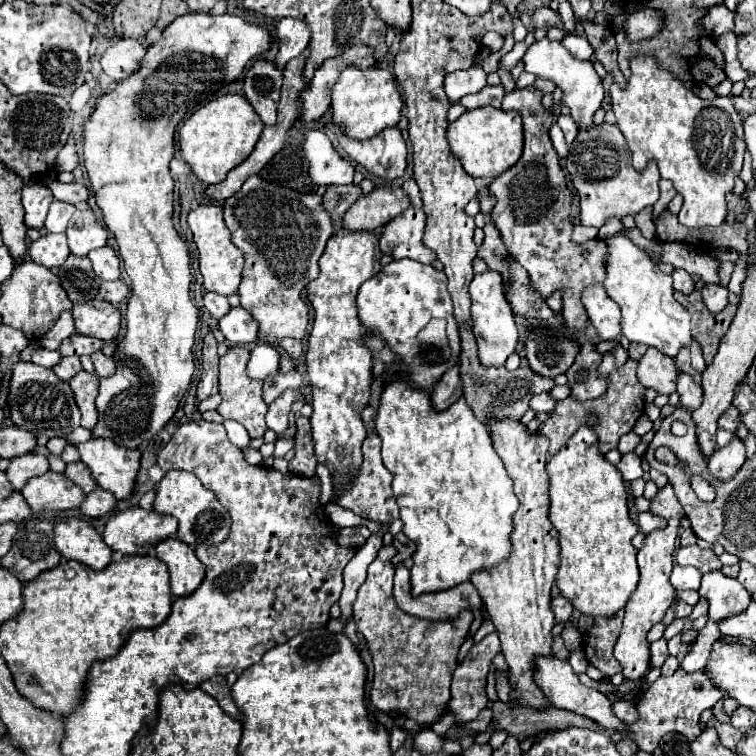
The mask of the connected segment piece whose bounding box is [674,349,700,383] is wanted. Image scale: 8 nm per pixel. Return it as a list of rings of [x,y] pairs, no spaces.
[[[682,349],[678,355],[676,355],[676,367],[680,373],[688,373],[696,383],[700,383],[700,373],[696,373],[692,367],[690,367],[690,349]]]

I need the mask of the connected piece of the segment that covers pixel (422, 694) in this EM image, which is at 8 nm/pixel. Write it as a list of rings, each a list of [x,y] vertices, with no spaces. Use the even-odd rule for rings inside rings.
[[[382,547],[378,551],[378,557],[368,567],[368,577],[358,591],[358,599],[354,601],[354,621],[366,639],[374,663],[370,703],[386,715],[396,711],[418,725],[430,725],[446,711],[450,701],[450,681],[458,665],[458,649],[472,623],[472,613],[464,611],[456,621],[428,621],[426,625],[424,619],[400,611],[392,597],[392,557],[394,547]]]

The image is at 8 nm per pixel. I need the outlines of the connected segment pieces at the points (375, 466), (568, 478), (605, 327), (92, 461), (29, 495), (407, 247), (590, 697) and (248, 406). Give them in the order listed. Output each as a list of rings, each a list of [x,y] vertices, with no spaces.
[[[372,433],[364,439],[362,453],[364,453],[364,461],[362,461],[362,467],[360,467],[360,475],[356,477],[354,485],[346,491],[346,495],[342,495],[338,499],[338,505],[350,507],[356,515],[366,517],[370,521],[394,521],[394,519],[398,519],[398,505],[396,505],[396,499],[392,495],[392,489],[390,489],[392,475],[390,475],[390,471],[386,471],[386,467],[382,463],[378,435]]]
[[[580,427],[572,437],[570,441],[566,443],[566,447],[562,447],[550,461],[548,461],[548,475],[550,475],[550,521],[552,525],[556,527],[558,535],[560,535],[560,569],[558,569],[558,575],[556,575],[556,585],[560,589],[560,593],[574,605],[576,611],[580,611],[582,615],[590,615],[590,617],[610,617],[614,615],[614,611],[620,611],[626,607],[630,595],[636,591],[636,585],[638,585],[638,565],[636,565],[636,547],[632,545],[632,537],[638,533],[638,525],[630,519],[628,515],[628,507],[626,507],[626,487],[624,487],[624,481],[622,481],[622,475],[616,471],[616,467],[612,463],[608,463],[604,459],[604,455],[600,455],[598,451],[598,437],[596,433],[590,429],[590,427]]]
[[[592,285],[584,291],[582,303],[602,341],[614,341],[620,335],[620,307],[614,303],[602,285]]]
[[[94,437],[86,443],[76,445],[80,461],[88,465],[94,481],[116,495],[116,499],[126,499],[132,495],[134,479],[140,467],[140,453],[128,451],[116,445],[112,439]]]
[[[46,471],[46,475],[30,479],[30,483],[26,483],[26,487],[22,489],[22,495],[34,511],[42,513],[78,509],[78,505],[84,499],[80,487],[66,479],[64,473],[54,471]]]
[[[408,207],[402,215],[390,219],[380,233],[380,251],[392,259],[410,257],[420,263],[432,263],[436,255],[422,243],[426,213],[424,209]]]
[[[538,657],[534,659],[534,683],[538,683],[538,687],[542,687],[542,693],[550,699],[550,703],[558,709],[568,709],[568,711],[574,711],[578,715],[586,715],[590,717],[592,721],[600,723],[602,727],[610,729],[610,731],[624,731],[626,729],[626,723],[622,723],[620,719],[614,717],[612,713],[612,703],[606,699],[604,693],[596,691],[596,689],[588,689],[584,687],[576,673],[572,671],[570,663],[568,661],[560,661],[558,657]]]
[[[230,347],[226,355],[220,357],[220,395],[222,395],[222,403],[218,407],[218,413],[224,419],[234,419],[238,423],[242,423],[250,435],[250,439],[262,439],[264,433],[268,431],[266,425],[266,413],[268,413],[268,405],[264,403],[262,397],[262,383],[252,381],[246,375],[246,361],[248,361],[248,349],[246,347]]]

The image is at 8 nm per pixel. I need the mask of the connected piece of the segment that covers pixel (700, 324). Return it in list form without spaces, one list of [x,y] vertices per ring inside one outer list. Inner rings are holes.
[[[698,289],[692,291],[690,295],[674,293],[674,297],[678,303],[682,303],[688,309],[688,313],[692,317],[692,337],[700,343],[700,347],[704,351],[704,361],[706,361],[706,365],[710,365],[718,351],[718,341],[728,331],[738,307],[728,303],[726,309],[722,309],[720,313],[712,313],[702,303],[702,295]]]

